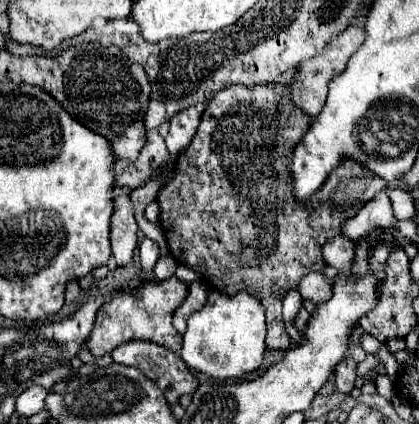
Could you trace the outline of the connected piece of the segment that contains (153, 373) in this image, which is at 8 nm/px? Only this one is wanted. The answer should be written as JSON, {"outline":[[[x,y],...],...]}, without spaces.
{"outline":[[[142,340],[126,342],[112,352],[112,360],[118,364],[124,364],[124,366],[134,366],[134,368],[142,370],[142,374],[146,374],[146,378],[152,380],[164,392],[168,404],[172,404],[172,406],[178,402],[178,398],[182,394],[192,394],[198,388],[198,378],[188,370],[188,366],[182,362],[182,358],[154,342],[142,342]]]}

